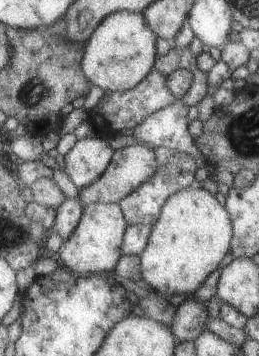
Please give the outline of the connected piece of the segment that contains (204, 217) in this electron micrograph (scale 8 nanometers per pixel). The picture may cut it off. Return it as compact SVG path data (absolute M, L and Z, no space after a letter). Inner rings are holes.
M195 186L168 197L141 253L142 279L167 300L193 294L231 251L234 229L228 210L208 190Z

